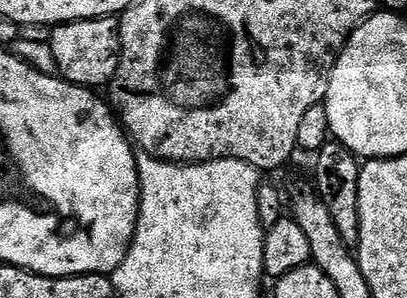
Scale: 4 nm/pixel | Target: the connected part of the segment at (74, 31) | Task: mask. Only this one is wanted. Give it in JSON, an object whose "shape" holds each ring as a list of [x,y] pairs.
{"shape":[[[113,16],[97,20],[74,20],[51,29],[51,50],[56,59],[58,75],[68,84],[92,90],[106,89],[115,78],[119,65],[119,22]]]}

